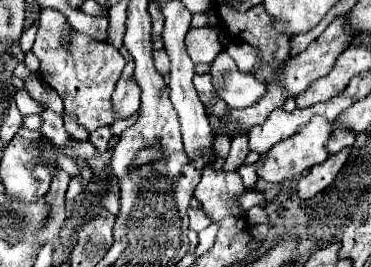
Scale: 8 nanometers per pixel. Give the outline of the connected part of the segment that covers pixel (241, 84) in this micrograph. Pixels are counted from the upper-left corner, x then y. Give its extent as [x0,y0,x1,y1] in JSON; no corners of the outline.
[208,50,266,108]

